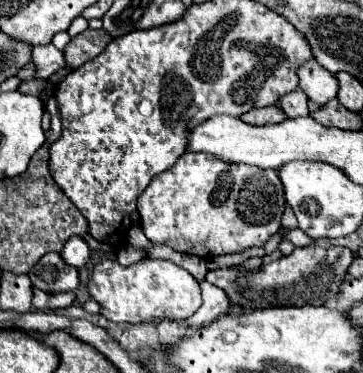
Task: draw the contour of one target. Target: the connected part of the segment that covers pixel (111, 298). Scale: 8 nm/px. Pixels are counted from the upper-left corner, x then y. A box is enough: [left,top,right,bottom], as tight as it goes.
[90,258,202,322]

